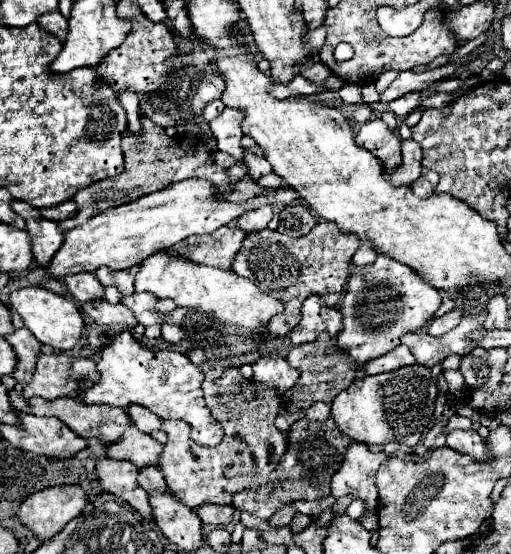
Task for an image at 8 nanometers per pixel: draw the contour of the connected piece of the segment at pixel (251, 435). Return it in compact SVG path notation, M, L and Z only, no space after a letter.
M208 357L202 365L204 371L204 399L208 409L212 411L212 417L222 425L224 439L214 445L198 445L196 441L190 439L190 427L184 421L172 421L172 419L160 419L162 431L166 433L168 441L162 447L158 467L164 473L164 479L168 483L168 489L180 497L182 503L188 507L200 507L200 503L232 503L232 493L236 493L238 477L240 475L268 475L276 469L280 463L284 451L286 451L286 437L280 433L274 425L274 419L282 407L282 395L278 393L276 387L268 387L266 383L248 379L240 373L238 367L226 367L222 359Z

